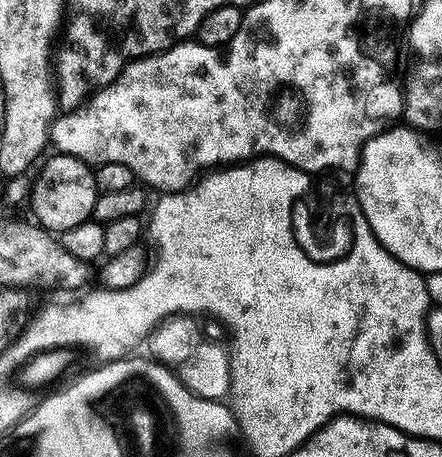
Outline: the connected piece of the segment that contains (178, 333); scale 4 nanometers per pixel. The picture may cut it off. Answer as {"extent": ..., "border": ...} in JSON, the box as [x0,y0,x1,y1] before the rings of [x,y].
{"extent":[147,318,228,401],"border":[[[169,318],[148,336],[147,355],[168,367],[194,394],[204,399],[223,401],[228,395],[228,354],[196,329],[192,318]]]}

